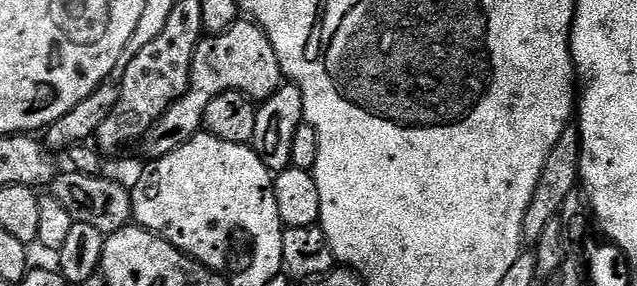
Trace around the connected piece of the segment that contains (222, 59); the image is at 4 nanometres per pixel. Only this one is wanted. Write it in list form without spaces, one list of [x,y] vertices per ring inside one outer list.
[[[246,17],[239,18],[238,22],[224,29],[224,33],[207,34],[199,39],[190,66],[189,85],[162,114],[160,121],[156,121],[154,128],[140,140],[140,148],[144,154],[150,155],[151,160],[164,157],[203,130],[204,109],[208,109],[208,101],[212,101],[212,97],[225,91],[238,91],[252,100],[261,101],[283,83],[282,66],[276,57],[276,49],[272,49],[272,41],[268,41],[257,23]]]

